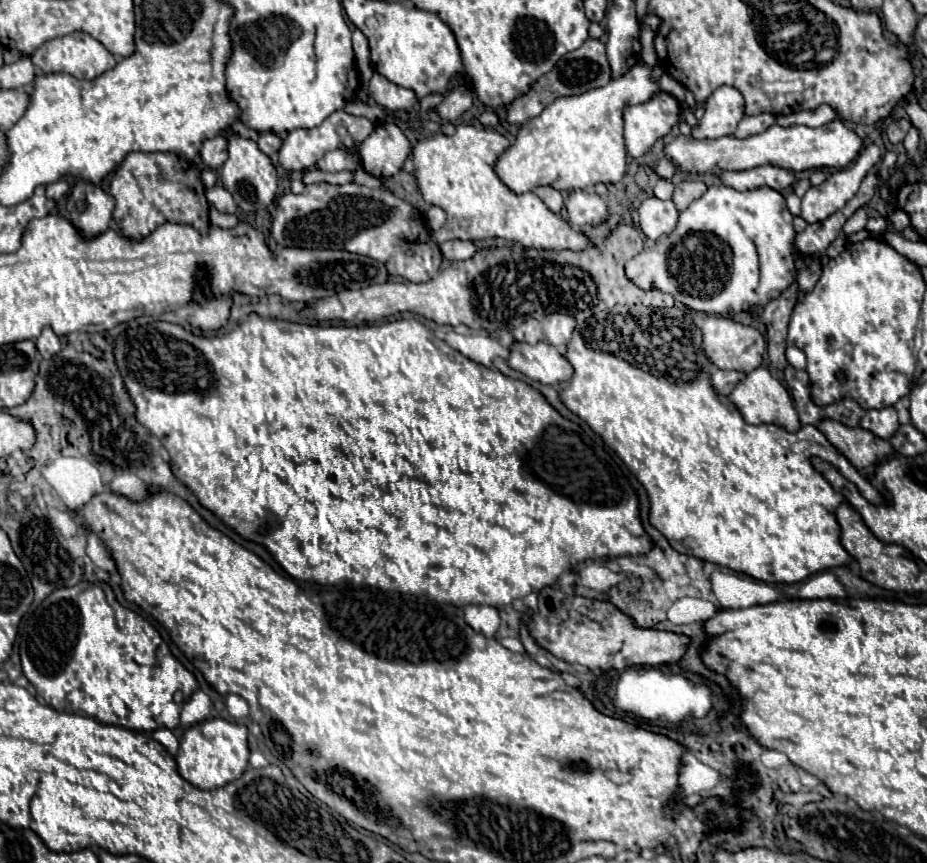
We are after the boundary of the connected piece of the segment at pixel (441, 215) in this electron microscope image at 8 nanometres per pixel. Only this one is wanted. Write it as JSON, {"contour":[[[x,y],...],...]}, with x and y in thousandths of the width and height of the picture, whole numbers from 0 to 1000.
{"contour":[[[466,238],[466,240],[462,242],[462,247],[460,247],[460,258],[462,258],[464,268],[475,265],[475,263],[480,260],[481,255],[482,249],[479,242],[475,242],[475,240],[468,240],[468,238]]]}

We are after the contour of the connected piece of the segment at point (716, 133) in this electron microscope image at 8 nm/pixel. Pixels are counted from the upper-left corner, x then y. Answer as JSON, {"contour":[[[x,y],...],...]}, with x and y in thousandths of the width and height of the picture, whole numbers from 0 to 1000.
{"contour":[[[775,101],[762,117],[762,131],[753,147],[746,149],[751,161],[781,159],[794,152],[794,145],[803,136],[803,112],[792,101]]]}

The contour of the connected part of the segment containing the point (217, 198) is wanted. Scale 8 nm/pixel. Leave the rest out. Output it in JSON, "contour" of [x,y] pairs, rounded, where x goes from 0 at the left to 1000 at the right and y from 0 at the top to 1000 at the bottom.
{"contour":[[[239,214],[222,219],[222,231],[229,240],[233,240],[239,247],[252,247],[255,244],[255,235],[252,235],[250,226]]]}

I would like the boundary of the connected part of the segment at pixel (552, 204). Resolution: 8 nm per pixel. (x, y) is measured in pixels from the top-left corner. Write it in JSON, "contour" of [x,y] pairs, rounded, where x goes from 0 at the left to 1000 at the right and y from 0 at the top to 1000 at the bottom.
{"contour":[[[583,214],[583,217],[576,219],[576,224],[589,235],[589,240],[593,244],[604,247],[604,242],[606,242],[606,226],[604,226],[604,221],[600,221],[598,217],[591,217],[591,214]]]}

